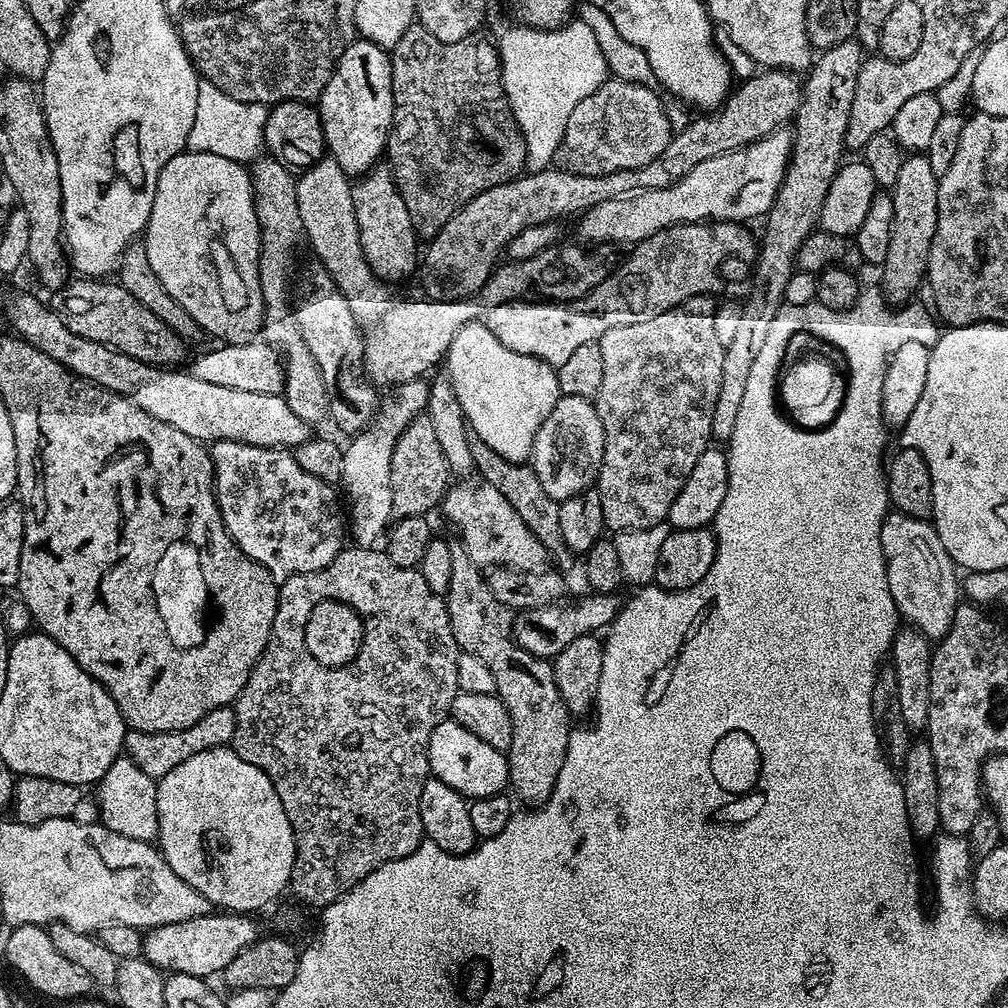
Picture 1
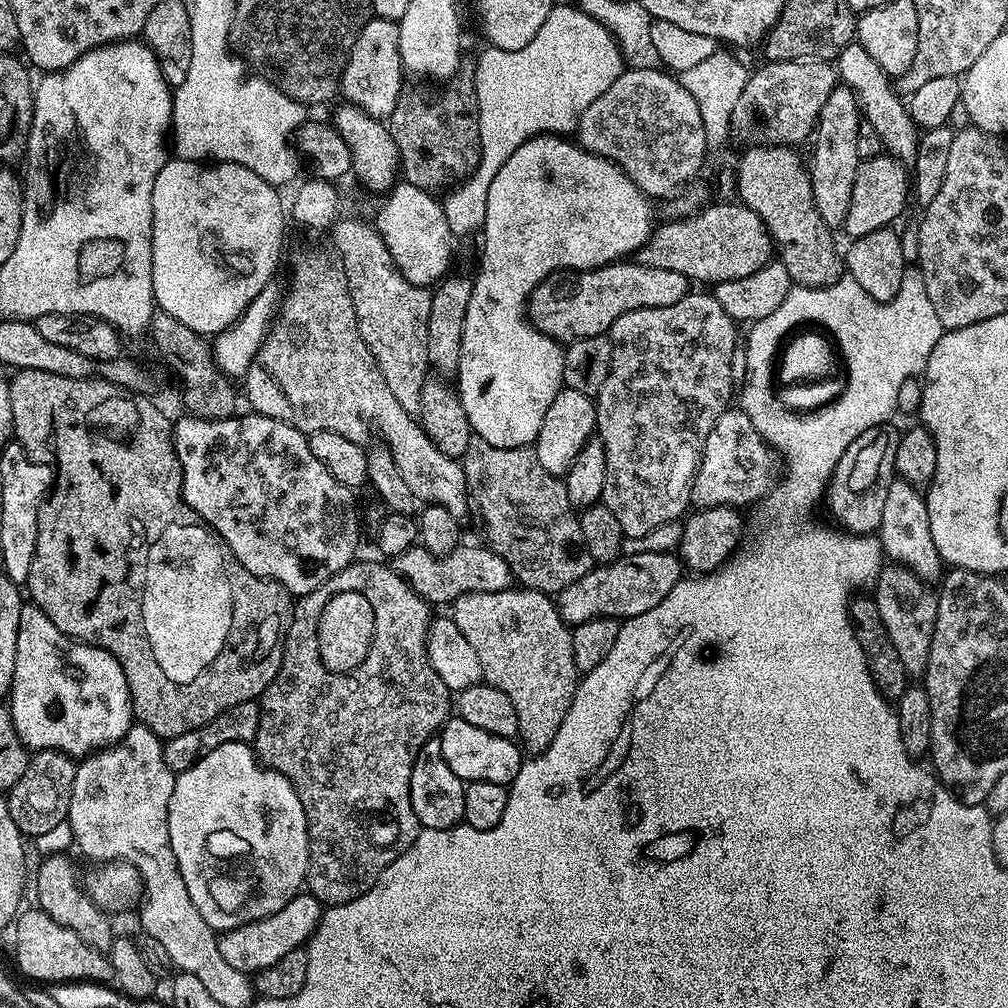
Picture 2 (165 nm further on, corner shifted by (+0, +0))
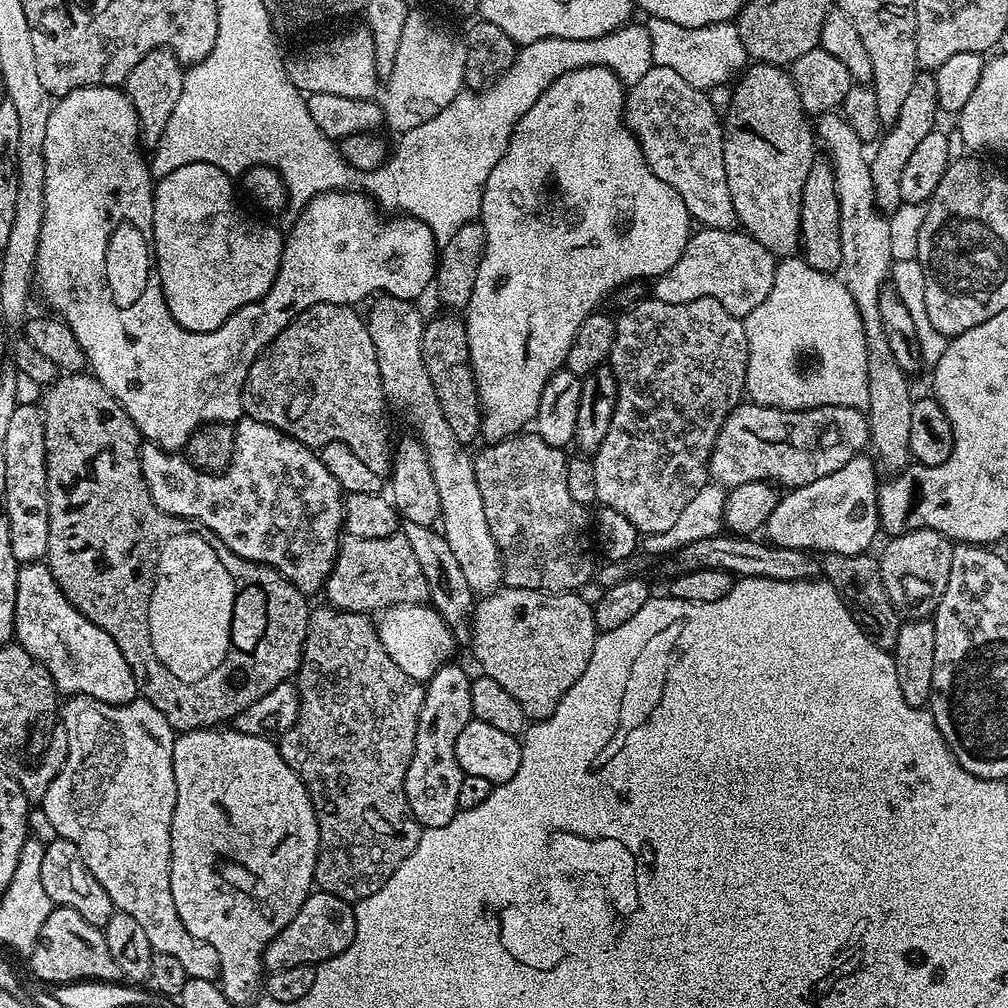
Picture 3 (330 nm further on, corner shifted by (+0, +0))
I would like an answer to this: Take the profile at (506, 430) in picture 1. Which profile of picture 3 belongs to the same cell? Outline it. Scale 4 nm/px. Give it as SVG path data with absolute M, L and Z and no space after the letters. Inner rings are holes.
M588 66L562 74L541 94L538 102L534 102L534 106L530 106L530 110L522 114L522 118L514 126L498 166L494 166L494 170L490 170L490 178L486 178L478 217L485 228L485 253L482 254L474 292L470 295L464 320L472 373L476 379L476 393L480 399L482 436L485 441L506 440L509 436L523 433L535 421L538 402L542 402L542 390L546 390L546 382L550 382L552 375L564 368L566 354L570 354L570 342L574 342L578 326L582 326L585 318L603 305L600 303L615 288L620 290L633 282L647 281L647 276L661 276L663 272L670 270L670 266L674 266L674 262L678 262L678 258L682 258L682 250L686 250L690 235L690 217L686 202L680 197L678 190L674 190L674 186L666 186L666 182L662 182L662 178L658 178L658 174L650 170L634 134L624 125L625 95L625 85L609 68Z

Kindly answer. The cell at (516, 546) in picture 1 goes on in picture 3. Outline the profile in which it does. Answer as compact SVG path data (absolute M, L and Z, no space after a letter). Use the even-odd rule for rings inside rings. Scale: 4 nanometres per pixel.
M315 304L314 306L310 306L310 310L298 314L298 318L294 318L290 322L290 326L286 326L286 330L282 330L282 334L278 334L278 338L274 338L274 342L268 345L260 353L259 358L250 366L248 377L244 383L244 410L251 419L258 422L266 422L270 426L277 428L280 432L285 432L287 436L293 436L298 442L302 442L313 450L318 450L330 442L342 442L346 446L350 446L350 450L354 450L354 454L358 454L358 459L369 470L374 470L374 474L378 474L384 478L392 471L394 444L388 441L388 424L384 421L386 397L384 395L384 388L380 384L378 354L374 350L374 342L370 338L370 330L367 323L362 319L361 313L359 316L356 312L359 311L355 307L346 304Z

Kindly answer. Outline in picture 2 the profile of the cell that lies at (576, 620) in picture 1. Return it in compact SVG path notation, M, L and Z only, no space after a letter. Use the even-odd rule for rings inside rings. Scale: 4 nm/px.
M675 551L624 554L608 564L594 566L574 586L566 586L555 597L561 618L569 626L590 622L599 616L613 616L615 620L632 620L646 610L654 610L682 579L682 561Z

